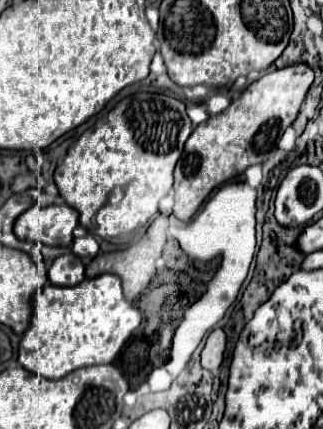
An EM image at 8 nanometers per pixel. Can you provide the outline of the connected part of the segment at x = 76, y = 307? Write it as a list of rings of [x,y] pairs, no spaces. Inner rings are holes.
[[[106,273],[74,287],[54,287],[48,283],[34,299],[32,327],[20,345],[18,361],[46,379],[62,379],[80,367],[112,363],[140,323],[142,313],[124,299],[116,275]],[[34,329],[38,343],[34,343]]]

